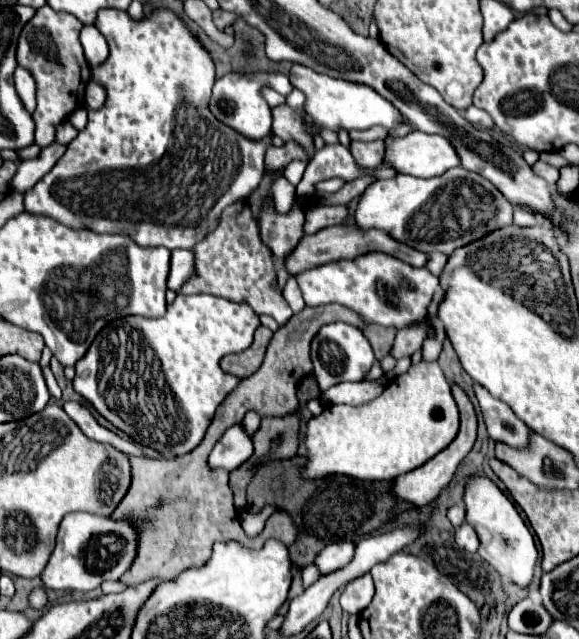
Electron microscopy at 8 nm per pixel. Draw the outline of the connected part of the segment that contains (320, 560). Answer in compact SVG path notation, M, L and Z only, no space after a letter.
M342 541L342 543L330 543L322 549L322 553L316 557L316 565L320 567L320 573L332 573L336 569L342 569L350 559L354 557L356 545L352 541Z

